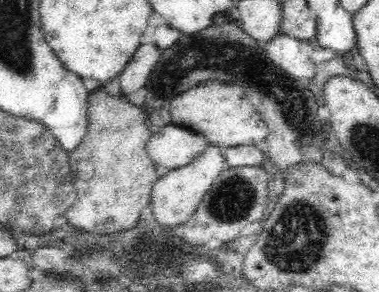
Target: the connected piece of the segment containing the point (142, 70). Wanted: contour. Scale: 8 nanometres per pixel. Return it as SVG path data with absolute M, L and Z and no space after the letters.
M154 43L140 44L124 70L118 75L121 94L134 94L140 88L145 88L149 74L158 62L161 54Z

